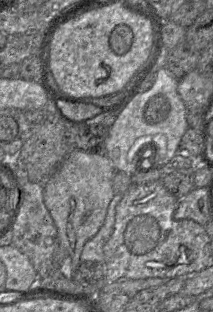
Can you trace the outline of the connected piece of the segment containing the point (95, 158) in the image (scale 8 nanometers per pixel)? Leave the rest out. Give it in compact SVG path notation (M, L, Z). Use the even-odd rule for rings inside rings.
M74 150L43 185L44 203L57 229L59 244L65 247L72 260L72 279L81 264L80 256L85 243L96 235L105 221L114 196L114 174L115 169L105 154Z

